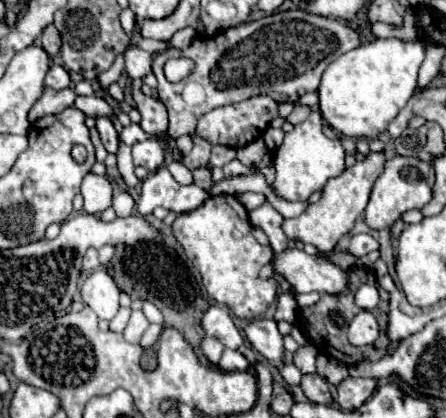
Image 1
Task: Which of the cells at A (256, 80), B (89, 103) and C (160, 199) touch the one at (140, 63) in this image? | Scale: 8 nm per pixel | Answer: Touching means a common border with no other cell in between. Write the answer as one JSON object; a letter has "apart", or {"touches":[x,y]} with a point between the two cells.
{"A":{"touches":[151,64]},"B":"apart","C":"apart"}

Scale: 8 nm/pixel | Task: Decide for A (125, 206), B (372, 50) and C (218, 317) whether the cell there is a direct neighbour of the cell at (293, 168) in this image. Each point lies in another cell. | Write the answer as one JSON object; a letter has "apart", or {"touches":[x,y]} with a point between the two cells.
{"A":"apart","B":{"touches":[321,115]},"C":"apart"}

